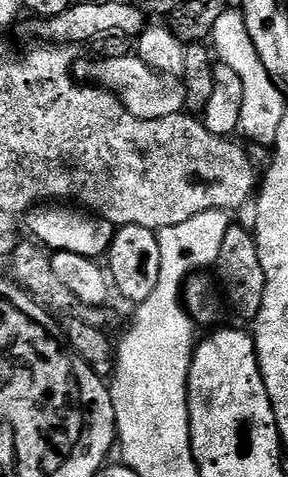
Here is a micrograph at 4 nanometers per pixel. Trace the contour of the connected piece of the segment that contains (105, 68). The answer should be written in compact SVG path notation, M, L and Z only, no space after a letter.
M132 54L125 58L99 58L93 61L87 60L76 63L73 68L74 75L83 82L94 82L100 88L106 88L108 92L115 93L120 102L127 107L129 114L133 114L137 118L145 118L152 120L153 118L169 118L170 116L180 115L187 106L187 93L178 79L172 78L162 72L153 70L142 60L138 54Z

